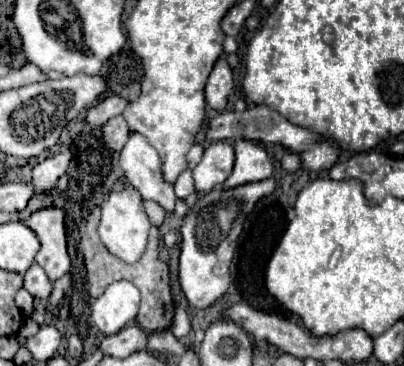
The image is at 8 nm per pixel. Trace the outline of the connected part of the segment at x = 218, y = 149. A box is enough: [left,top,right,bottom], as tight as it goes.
[192,142,234,192]

